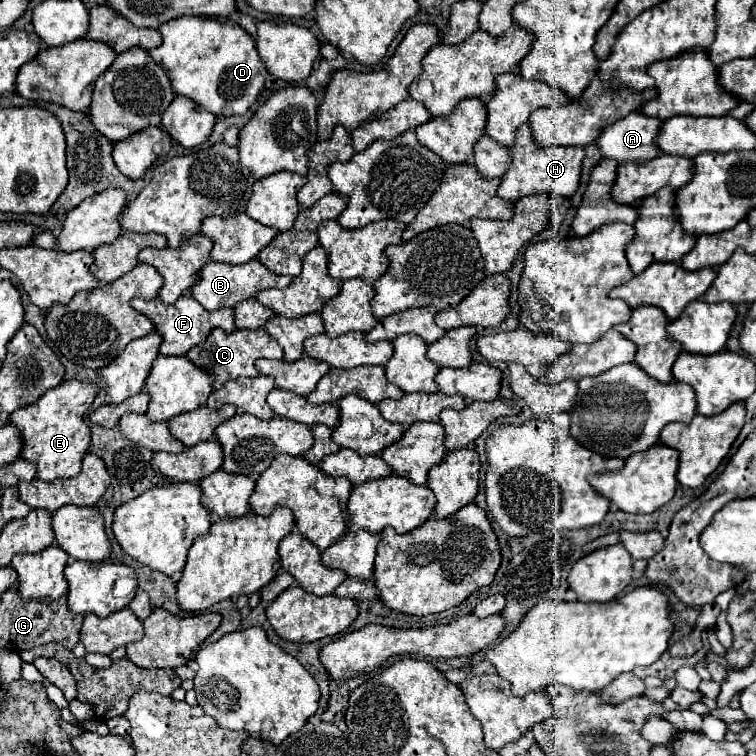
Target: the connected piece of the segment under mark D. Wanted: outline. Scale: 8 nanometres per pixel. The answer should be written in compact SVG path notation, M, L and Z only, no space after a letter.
M183 16L175 18L171 22L165 22L159 26L161 32L161 46L153 48L149 56L157 62L157 66L165 68L171 80L171 88L175 94L181 94L185 98L191 98L197 102L201 108L207 112L215 114L217 118L221 116L241 116L245 114L257 100L257 96L263 90L267 70L263 66L263 60L257 54L255 40L233 20L217 20L217 18L207 18L207 16Z

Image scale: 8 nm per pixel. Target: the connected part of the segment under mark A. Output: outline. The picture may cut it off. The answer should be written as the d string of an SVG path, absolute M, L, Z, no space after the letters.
M635 110L627 118L607 126L597 140L597 146L605 158L617 162L651 160L659 156L659 150L655 150L655 134L661 126L663 122L657 118L647 118L647 114Z

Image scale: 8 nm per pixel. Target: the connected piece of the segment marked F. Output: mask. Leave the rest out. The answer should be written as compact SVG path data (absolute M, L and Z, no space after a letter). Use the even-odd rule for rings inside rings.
M183 294L175 304L163 304L159 298L155 298L155 300L135 298L131 304L133 304L135 310L145 314L149 320L153 320L157 332L163 336L163 344L161 344L161 354L163 356L185 356L187 350L191 350L199 342L205 342L207 334L213 328L223 328L225 332L235 330L235 310L233 308L223 308L223 310L217 310L217 312L209 312L189 294Z

